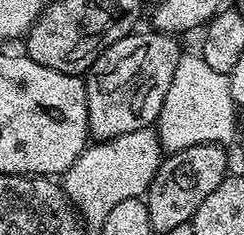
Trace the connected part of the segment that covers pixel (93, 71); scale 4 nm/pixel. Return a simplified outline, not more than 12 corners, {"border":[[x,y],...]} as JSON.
{"border":[[130,33],[83,78],[89,134],[152,128],[183,47]]}

